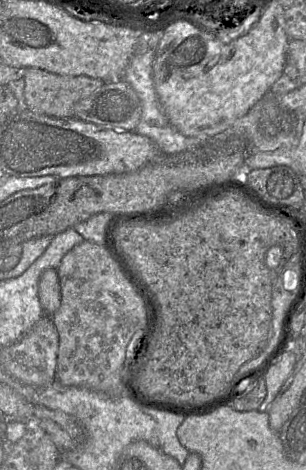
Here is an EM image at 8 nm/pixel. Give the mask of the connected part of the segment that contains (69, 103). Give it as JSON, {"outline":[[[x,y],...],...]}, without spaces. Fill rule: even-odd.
{"outline":[[[26,68],[23,79],[25,82],[24,100],[26,107],[33,112],[55,118],[74,117],[75,104],[81,99],[90,96],[104,85],[104,81],[97,78],[84,75],[59,75],[38,68]]]}

